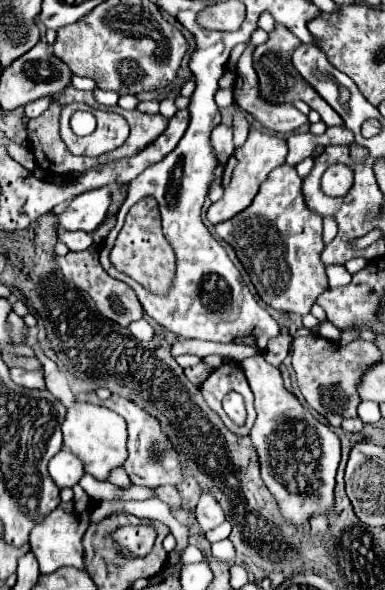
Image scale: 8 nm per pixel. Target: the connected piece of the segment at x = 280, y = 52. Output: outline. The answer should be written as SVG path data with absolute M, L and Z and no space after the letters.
M275 24L275 30L269 34L269 40L255 48L253 66L255 66L255 72L259 76L261 96L269 102L305 100L315 112L321 114L321 118L325 118L327 126L343 126L343 120L339 118L339 114L335 114L335 110L331 110L331 106L327 106L327 102L323 102L323 98L319 98L319 94L315 94L315 90L311 90L311 86L307 86L303 82L303 78L299 78L299 72L291 66L291 54L299 44L301 42L299 42L297 36L293 36L285 26Z

